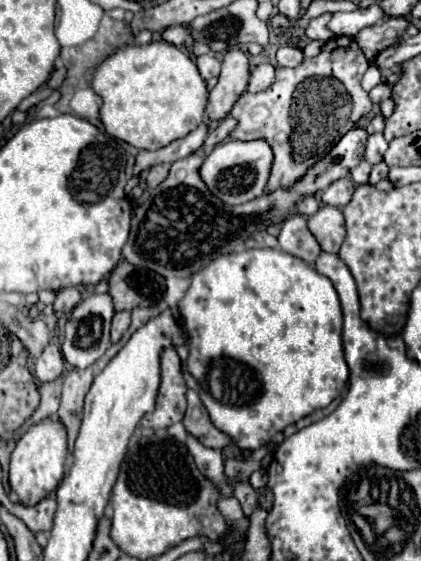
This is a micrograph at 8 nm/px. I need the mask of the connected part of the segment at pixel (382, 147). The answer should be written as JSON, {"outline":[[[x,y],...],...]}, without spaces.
{"outline":[[[382,132],[370,134],[370,136],[368,136],[368,142],[366,142],[366,160],[368,160],[370,164],[382,162],[382,156],[384,156],[386,148],[388,148],[388,142],[386,142],[386,138],[384,138]]]}

